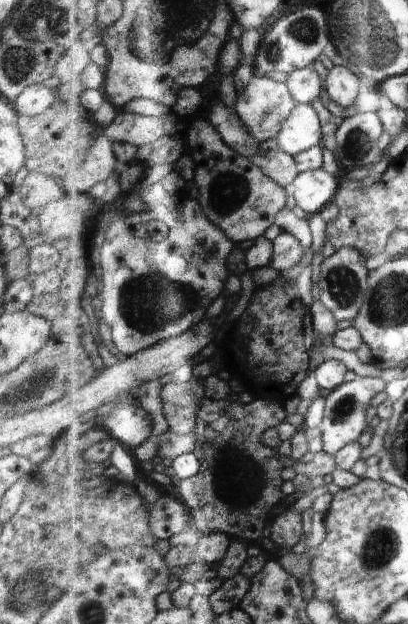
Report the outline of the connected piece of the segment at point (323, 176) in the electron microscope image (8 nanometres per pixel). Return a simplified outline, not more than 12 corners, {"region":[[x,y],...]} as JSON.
{"region":[[324,168],[300,173],[292,189],[309,217],[333,203],[336,176]]}

